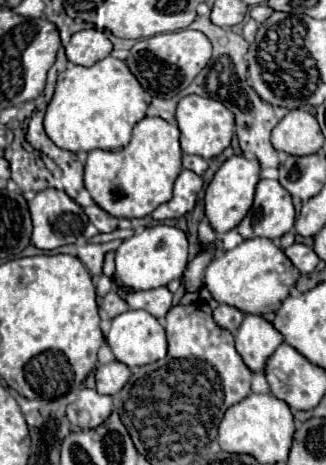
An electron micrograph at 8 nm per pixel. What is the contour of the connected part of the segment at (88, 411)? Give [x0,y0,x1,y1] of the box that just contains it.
[67,388,113,430]

